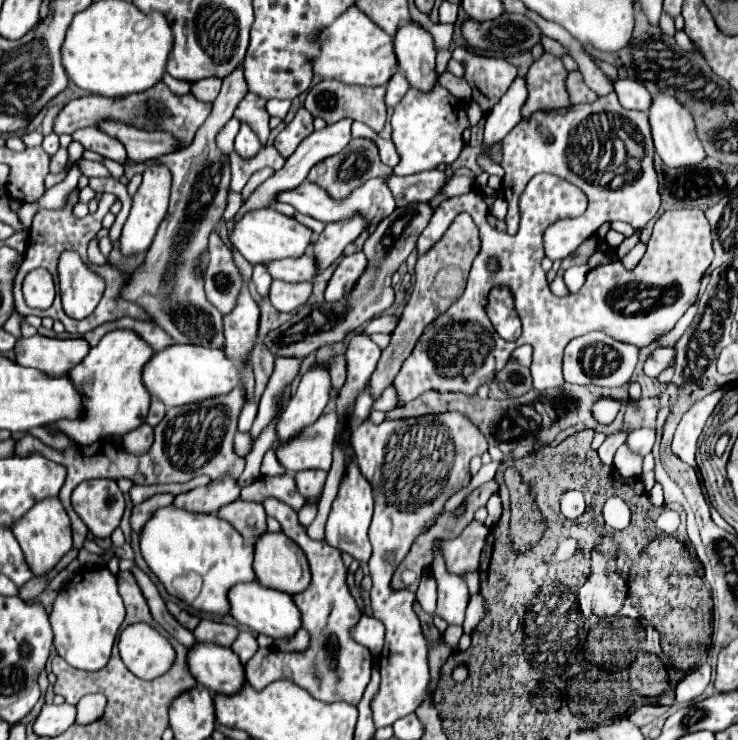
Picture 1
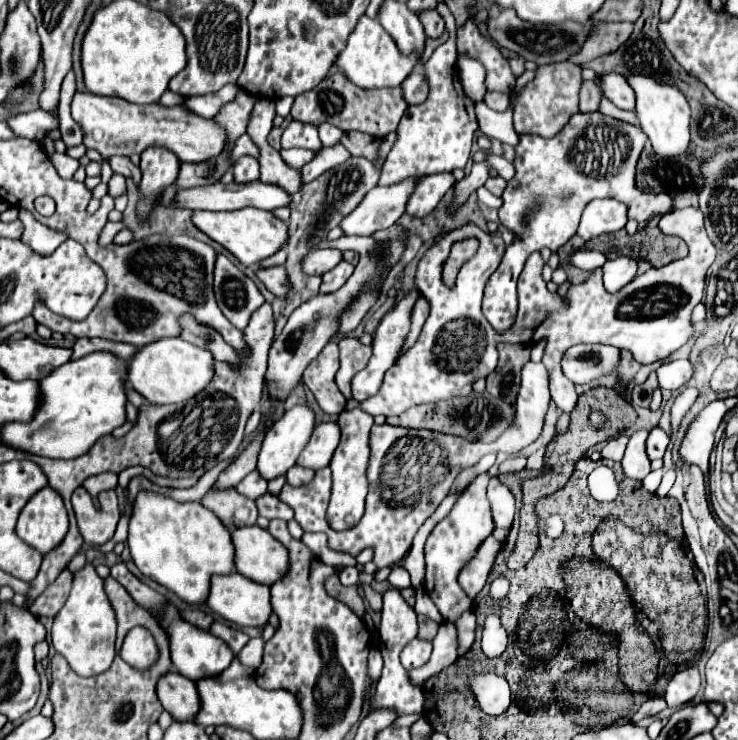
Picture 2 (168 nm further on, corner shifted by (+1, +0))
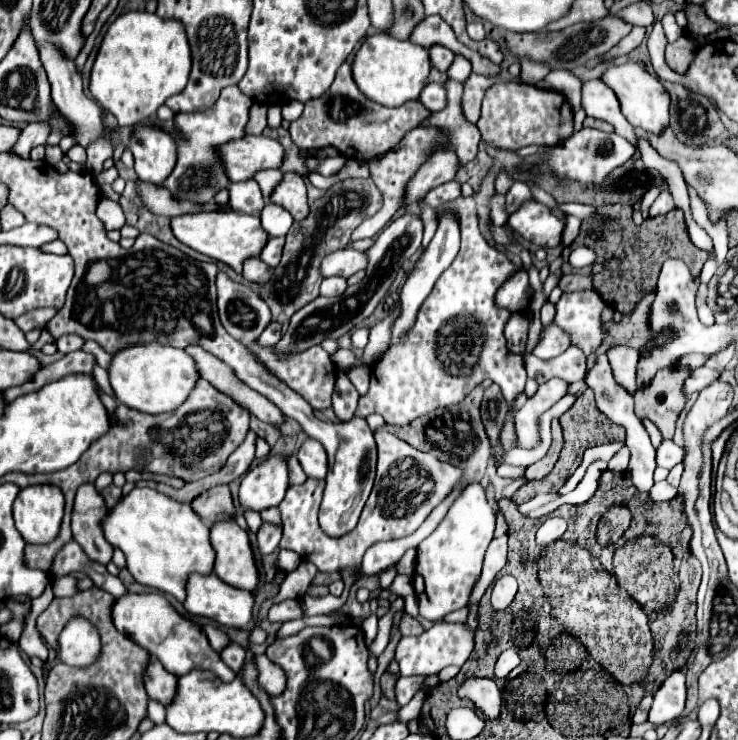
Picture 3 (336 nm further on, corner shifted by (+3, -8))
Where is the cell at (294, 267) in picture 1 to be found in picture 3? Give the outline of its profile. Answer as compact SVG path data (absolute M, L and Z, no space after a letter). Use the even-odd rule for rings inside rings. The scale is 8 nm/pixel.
M345 248L345 250L335 250L331 254L327 254L321 262L321 276L329 278L329 276L343 276L349 278L351 274L355 274L357 270L365 270L365 254Z

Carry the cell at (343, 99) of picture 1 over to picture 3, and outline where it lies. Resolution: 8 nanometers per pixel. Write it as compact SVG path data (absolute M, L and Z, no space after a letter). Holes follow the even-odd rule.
M347 60L337 70L331 88L321 98L305 102L303 114L291 122L289 132L299 148L321 150L325 146L335 146L341 152L341 156L367 162L391 150L403 138L403 134L411 128L417 128L425 116L429 116L429 110L417 100L389 108L365 98L353 82L351 60Z

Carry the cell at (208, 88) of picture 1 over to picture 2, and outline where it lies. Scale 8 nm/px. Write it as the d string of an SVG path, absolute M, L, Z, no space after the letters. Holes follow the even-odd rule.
M227 84L221 90L217 90L215 94L205 94L199 98L187 98L185 106L191 108L193 114L199 114L203 118L215 118L227 102L235 100L237 92L239 92L237 84Z

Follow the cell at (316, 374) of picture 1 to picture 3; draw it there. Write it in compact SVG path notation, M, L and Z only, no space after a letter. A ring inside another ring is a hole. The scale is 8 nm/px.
M271 454L243 476L239 488L239 502L243 508L261 512L283 500L285 490L289 488L287 458L287 454Z

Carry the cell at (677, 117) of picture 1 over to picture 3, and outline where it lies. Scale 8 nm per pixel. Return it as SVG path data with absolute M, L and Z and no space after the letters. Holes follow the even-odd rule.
M625 62L621 66L609 64L609 68L601 76L601 80L609 88L613 88L613 92L617 94L617 98L621 102L621 112L631 122L631 126L641 128L649 134L663 134L669 128L669 106L671 106L669 92L643 66L639 66L635 62Z

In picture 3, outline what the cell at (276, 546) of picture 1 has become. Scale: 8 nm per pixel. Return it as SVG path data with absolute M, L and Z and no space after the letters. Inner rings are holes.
M217 522L211 528L211 542L217 552L215 574L243 590L255 590L261 574L251 548L249 532L239 528L235 522Z

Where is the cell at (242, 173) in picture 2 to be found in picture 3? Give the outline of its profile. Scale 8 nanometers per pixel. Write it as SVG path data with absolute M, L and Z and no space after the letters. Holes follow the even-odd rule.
M255 180L229 184L229 194L231 194L229 204L231 204L233 210L245 212L245 214L259 214L265 206L263 194L261 194Z

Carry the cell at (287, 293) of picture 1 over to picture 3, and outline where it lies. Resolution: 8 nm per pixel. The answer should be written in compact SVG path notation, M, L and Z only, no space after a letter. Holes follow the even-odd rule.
M249 258L249 260L245 260L245 264L243 264L243 276L245 276L249 282L265 284L265 282L269 282L269 278L273 276L273 268L265 266L265 262L261 262L261 258Z

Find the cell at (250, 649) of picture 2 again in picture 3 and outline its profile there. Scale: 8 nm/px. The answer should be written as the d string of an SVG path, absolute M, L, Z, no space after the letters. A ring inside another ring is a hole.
M265 654L253 658L257 666L257 682L267 694L281 694L285 690L285 674L279 666L275 666Z

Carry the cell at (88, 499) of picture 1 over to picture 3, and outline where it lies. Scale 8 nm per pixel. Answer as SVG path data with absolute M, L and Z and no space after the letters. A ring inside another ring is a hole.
M83 484L77 490L73 506L73 540L79 542L89 558L101 564L107 564L113 556L113 546L109 546L105 532L101 530L101 520L105 514L105 498L95 490L93 484Z

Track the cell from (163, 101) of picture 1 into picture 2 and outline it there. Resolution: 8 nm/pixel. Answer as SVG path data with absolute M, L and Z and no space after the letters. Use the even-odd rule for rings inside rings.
M33 110L33 112L9 116L7 126L19 138L29 138L29 140L41 142L43 134L47 134L53 128L59 128L59 122L55 122L55 118L51 118L51 114L43 114L43 110Z

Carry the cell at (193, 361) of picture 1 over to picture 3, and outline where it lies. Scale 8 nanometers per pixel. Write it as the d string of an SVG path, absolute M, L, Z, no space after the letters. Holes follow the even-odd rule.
M143 342L139 346L123 348L113 356L109 368L109 380L117 394L117 400L129 408L147 414L163 414L177 410L177 406L181 406L191 394L199 378L201 376L197 364L185 350L157 342Z

